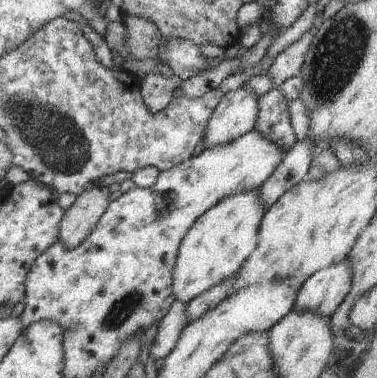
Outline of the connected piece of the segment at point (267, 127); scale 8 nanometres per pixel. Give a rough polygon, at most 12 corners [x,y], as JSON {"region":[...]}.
{"region":[[281,88],[259,99],[255,130],[289,152],[297,142]]}

